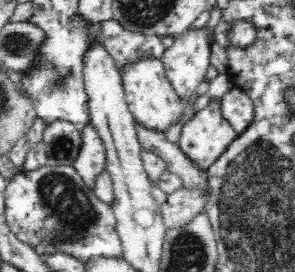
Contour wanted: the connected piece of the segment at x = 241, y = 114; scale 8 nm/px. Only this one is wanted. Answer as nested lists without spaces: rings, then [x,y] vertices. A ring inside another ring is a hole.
[[[232,86],[222,100],[223,115],[240,136],[253,123],[255,117],[253,100],[245,92],[237,90],[237,86]]]

